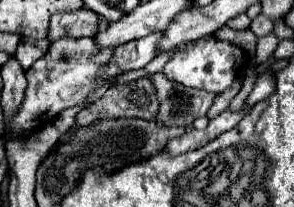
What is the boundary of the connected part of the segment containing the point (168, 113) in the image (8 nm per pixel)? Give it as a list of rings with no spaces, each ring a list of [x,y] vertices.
[[[162,73],[150,75],[152,83],[158,89],[160,97],[160,113],[158,123],[166,127],[188,127],[194,119],[204,117],[214,101],[214,93],[200,91],[200,89],[188,89],[180,83],[168,81]]]

